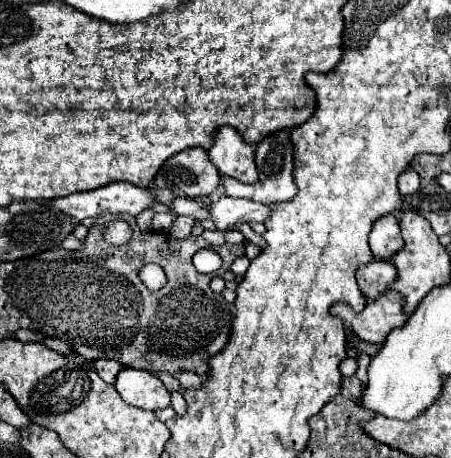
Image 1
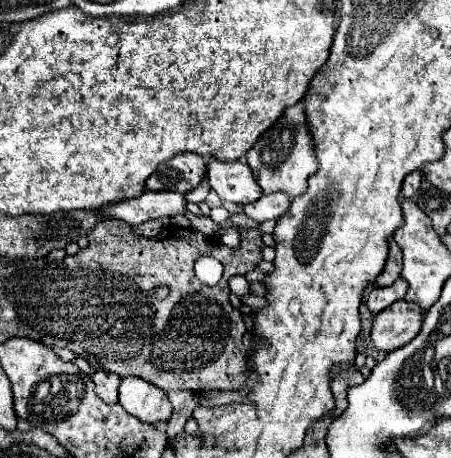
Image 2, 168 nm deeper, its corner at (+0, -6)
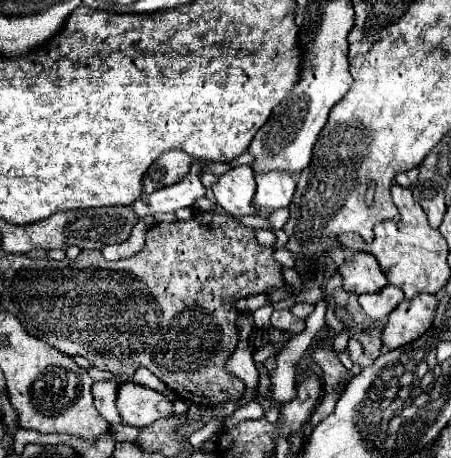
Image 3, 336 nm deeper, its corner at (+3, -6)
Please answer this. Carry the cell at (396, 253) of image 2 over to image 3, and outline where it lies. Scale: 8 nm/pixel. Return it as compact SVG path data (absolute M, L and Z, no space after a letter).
M366 252L348 254L338 266L338 272L342 274L342 288L352 294L378 292L388 284L384 272L378 268L378 262Z

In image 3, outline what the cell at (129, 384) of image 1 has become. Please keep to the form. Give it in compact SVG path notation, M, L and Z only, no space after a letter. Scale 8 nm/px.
M126 382L118 388L116 406L122 420L136 428L150 426L158 418L174 414L172 402L164 394L134 382Z

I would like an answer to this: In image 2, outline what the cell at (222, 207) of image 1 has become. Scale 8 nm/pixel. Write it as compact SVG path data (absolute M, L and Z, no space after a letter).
M273 194L273 196L261 196L253 204L245 204L243 212L255 220L255 222L265 222L265 220L279 220L285 212L289 210L289 196L283 194Z

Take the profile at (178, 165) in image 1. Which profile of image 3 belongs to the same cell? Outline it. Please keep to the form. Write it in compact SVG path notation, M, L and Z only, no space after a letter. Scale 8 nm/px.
M178 150L164 152L144 174L144 192L152 194L154 190L176 184L190 170L190 156Z

